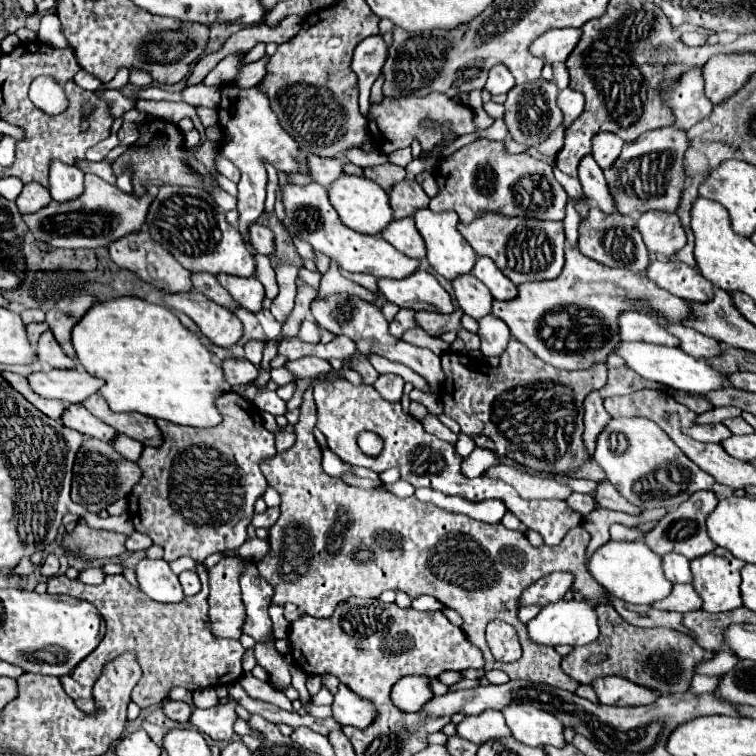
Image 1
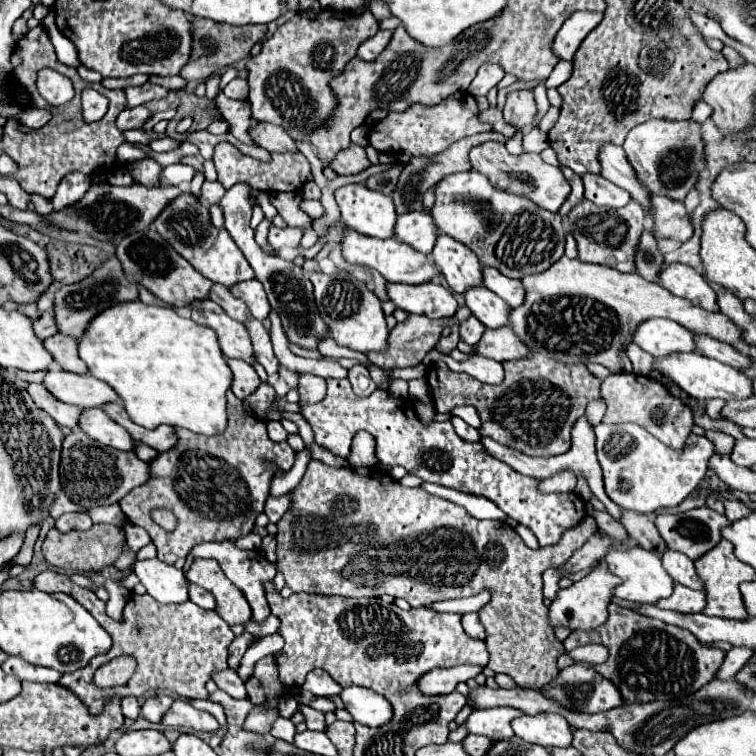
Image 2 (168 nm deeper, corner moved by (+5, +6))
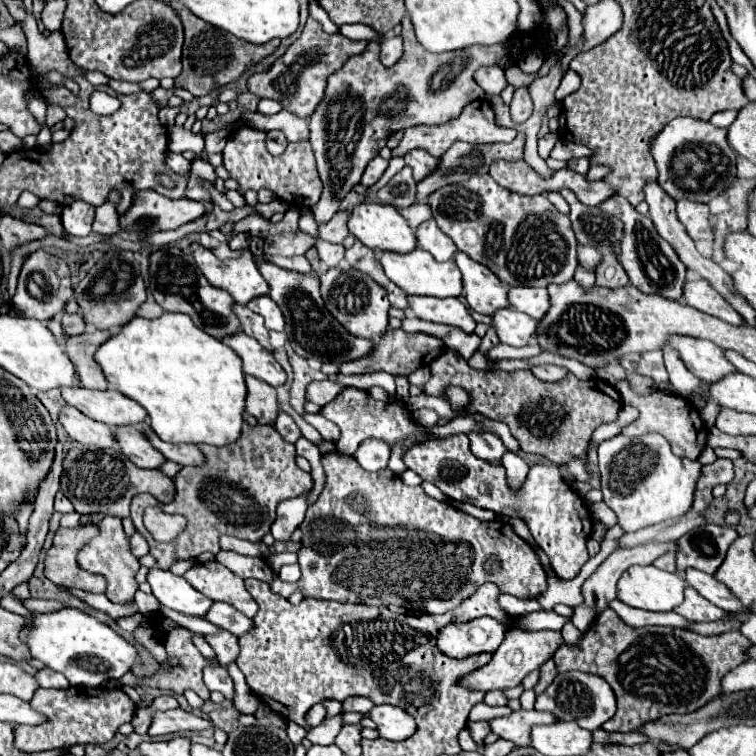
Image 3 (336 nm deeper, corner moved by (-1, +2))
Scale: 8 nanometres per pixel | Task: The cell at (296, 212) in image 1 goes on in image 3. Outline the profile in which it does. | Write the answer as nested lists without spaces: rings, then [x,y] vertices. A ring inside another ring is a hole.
[[[413,249],[413,253],[379,253],[379,263],[385,275],[399,285],[409,295],[431,295],[431,297],[459,297],[461,289],[461,273],[453,259],[439,263],[427,251]]]

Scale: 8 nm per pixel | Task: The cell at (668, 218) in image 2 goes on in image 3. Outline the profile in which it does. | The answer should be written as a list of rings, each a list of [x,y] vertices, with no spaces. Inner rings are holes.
[[[689,199],[677,201],[677,217],[685,225],[685,231],[693,241],[713,239],[713,227],[709,223],[709,207],[703,203],[693,203]]]

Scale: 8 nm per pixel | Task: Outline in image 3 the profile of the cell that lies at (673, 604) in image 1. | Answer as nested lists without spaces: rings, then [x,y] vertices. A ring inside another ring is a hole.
[[[693,587],[685,589],[685,601],[675,609],[675,613],[683,615],[689,621],[717,621],[727,615],[717,605],[705,601]]]

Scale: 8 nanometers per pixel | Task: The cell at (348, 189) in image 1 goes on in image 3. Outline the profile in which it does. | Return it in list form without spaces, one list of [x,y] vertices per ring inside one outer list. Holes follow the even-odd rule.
[[[359,203],[349,217],[349,231],[369,249],[407,253],[417,241],[413,229],[391,205]]]

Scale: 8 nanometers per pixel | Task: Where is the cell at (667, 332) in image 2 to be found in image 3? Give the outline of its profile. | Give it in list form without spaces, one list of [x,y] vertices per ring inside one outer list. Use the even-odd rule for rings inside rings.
[[[667,337],[665,347],[677,349],[685,367],[701,381],[717,381],[733,373],[733,365],[723,357],[723,349],[705,339],[695,337]]]

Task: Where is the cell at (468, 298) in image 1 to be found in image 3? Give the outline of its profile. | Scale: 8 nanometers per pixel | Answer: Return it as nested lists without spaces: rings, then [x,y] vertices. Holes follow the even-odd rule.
[[[511,307],[497,309],[491,317],[491,327],[497,331],[499,341],[513,345],[513,347],[523,347],[531,341],[537,321],[521,311],[513,311]]]

